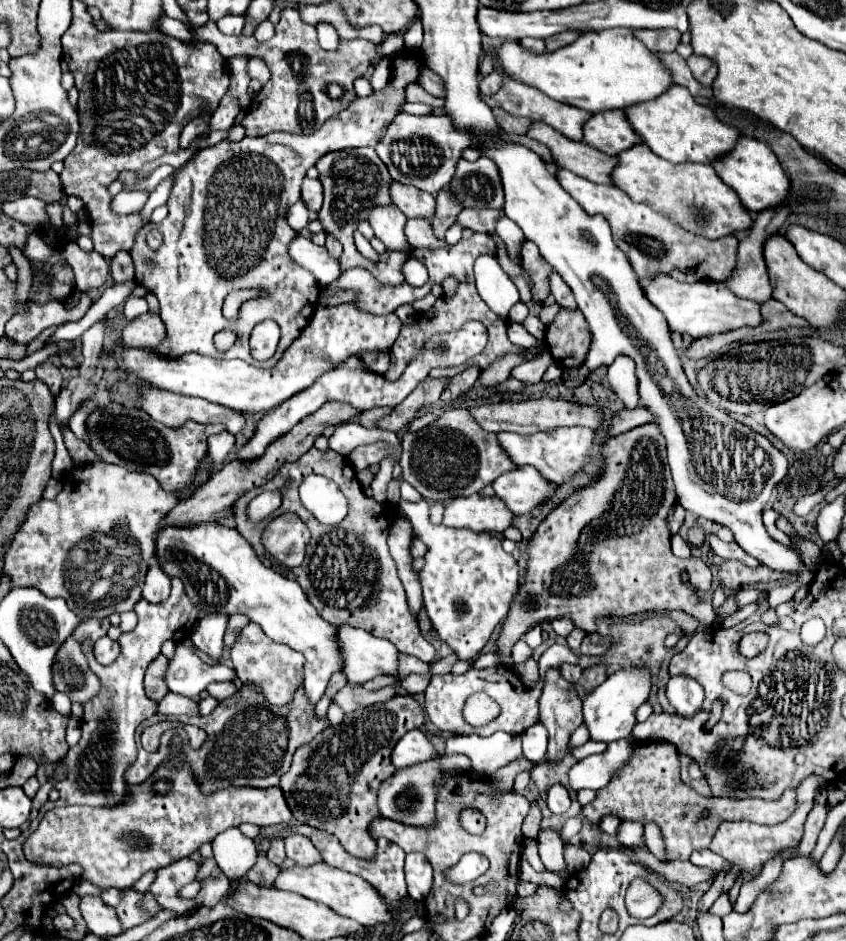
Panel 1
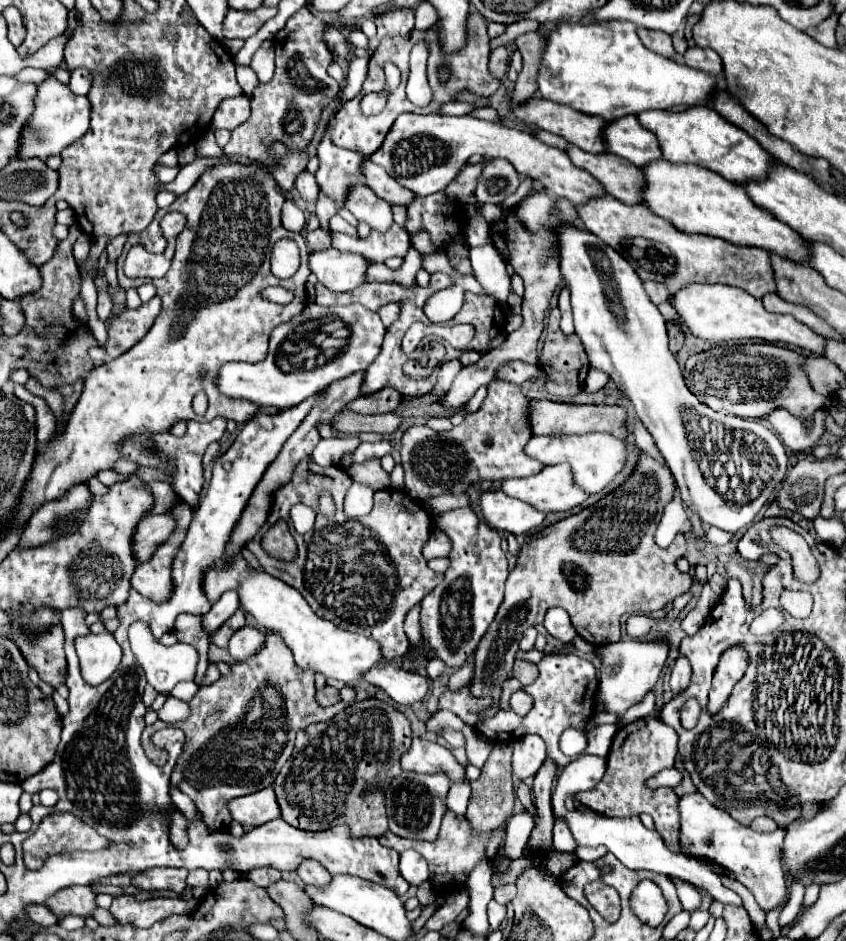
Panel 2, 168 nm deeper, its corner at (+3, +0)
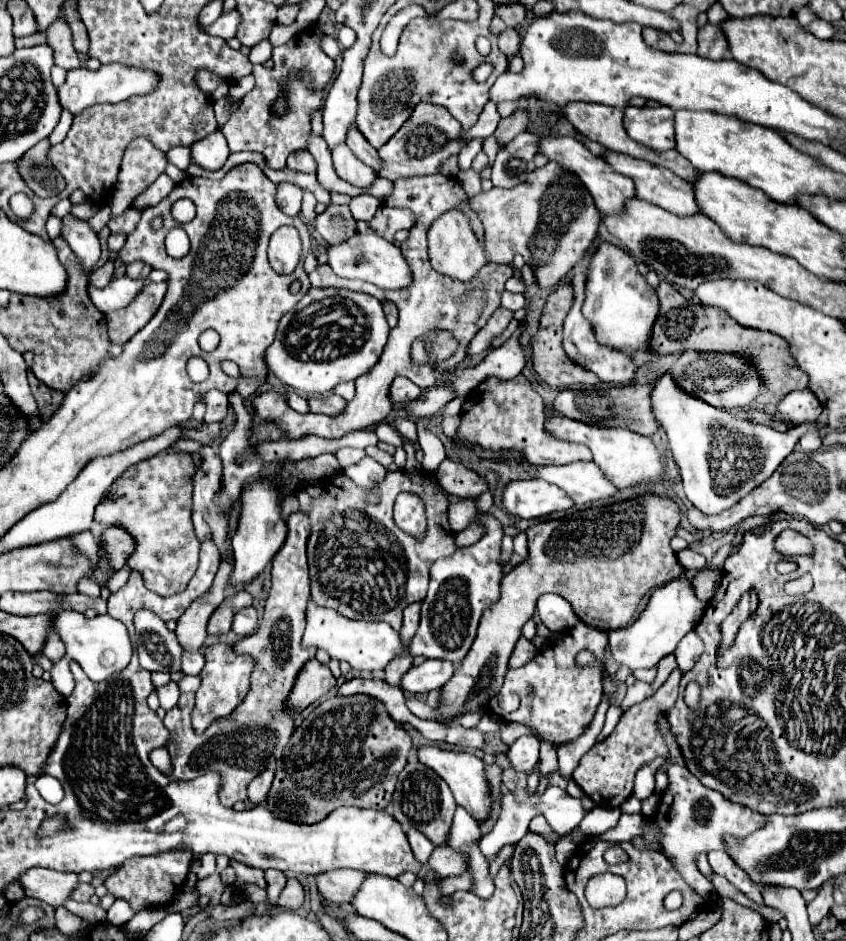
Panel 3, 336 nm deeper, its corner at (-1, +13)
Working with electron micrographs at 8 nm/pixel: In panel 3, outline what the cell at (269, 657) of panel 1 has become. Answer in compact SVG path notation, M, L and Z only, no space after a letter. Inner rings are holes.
M243 607L243 609L239 609L237 613L235 613L235 617L233 617L233 631L237 633L237 635L241 635L241 637L247 637L247 635L251 635L255 629L257 629L257 625L259 625L259 621L257 621L257 611L255 611L255 607Z

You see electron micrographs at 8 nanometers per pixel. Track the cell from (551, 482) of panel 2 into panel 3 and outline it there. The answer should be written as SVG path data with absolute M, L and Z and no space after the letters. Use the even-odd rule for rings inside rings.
M575 461L567 465L545 465L545 467L529 467L533 477L545 479L569 493L577 505L611 499L619 489L605 477L605 473L589 463Z

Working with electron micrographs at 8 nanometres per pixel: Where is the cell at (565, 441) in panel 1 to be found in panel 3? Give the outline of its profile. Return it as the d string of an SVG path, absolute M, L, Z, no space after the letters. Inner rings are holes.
M559 417L547 419L545 429L557 439L587 445L593 451L593 461L597 465L601 465L605 475L619 489L635 487L635 485L643 485L643 483L659 483L665 477L663 455L659 453L659 449L651 441L651 437L637 435L637 433L633 433L629 429L621 429L621 427L611 427L611 429L593 427L593 425L585 425L581 421L569 421L567 417L563 417L563 419L559 419Z

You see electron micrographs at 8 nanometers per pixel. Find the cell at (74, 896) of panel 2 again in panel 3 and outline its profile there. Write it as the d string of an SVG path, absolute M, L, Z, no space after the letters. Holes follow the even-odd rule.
M33 867L25 871L17 879L17 883L21 883L27 897L45 901L51 907L63 905L63 901L69 899L71 891L79 885L75 873L61 873L43 867Z

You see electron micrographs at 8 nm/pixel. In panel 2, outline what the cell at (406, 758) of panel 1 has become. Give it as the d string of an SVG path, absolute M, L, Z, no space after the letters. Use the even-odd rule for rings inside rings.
M413 738L409 750L401 756L401 768L423 774L445 770L451 778L451 784L465 780L465 768L457 764L453 754L445 746L423 738Z

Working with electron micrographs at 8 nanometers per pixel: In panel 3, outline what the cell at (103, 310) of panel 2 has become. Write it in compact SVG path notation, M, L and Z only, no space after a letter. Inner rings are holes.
M107 261L101 269L93 271L89 281L95 285L95 287L105 287L109 281L113 279L113 261Z

